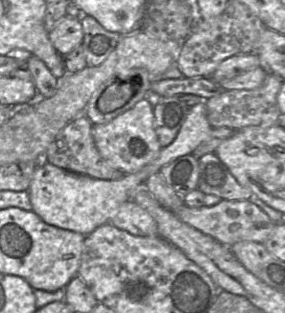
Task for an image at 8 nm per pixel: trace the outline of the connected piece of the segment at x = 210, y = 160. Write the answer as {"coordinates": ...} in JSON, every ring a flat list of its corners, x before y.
{"coordinates":[[207,153,198,159,198,189,204,194,225,200,249,200,252,192,243,187,230,173,215,153]]}

